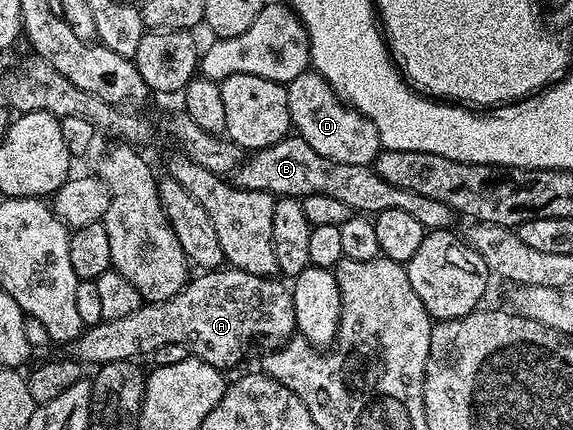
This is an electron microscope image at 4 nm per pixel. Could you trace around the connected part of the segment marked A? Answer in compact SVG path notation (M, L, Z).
M225 265L220 269L209 269L201 276L190 278L183 290L175 293L161 303L146 302L135 313L127 313L127 317L106 319L96 323L94 327L85 327L81 336L74 339L71 344L72 354L82 364L100 365L119 361L120 359L136 360L137 354L152 356L153 352L163 349L174 343L185 347L190 356L197 356L208 365L220 369L233 367L249 350L253 343L258 343L264 349L276 349L282 343L288 343L294 338L297 322L295 321L295 305L293 293L288 286L285 287L273 277L243 273L239 269Z

